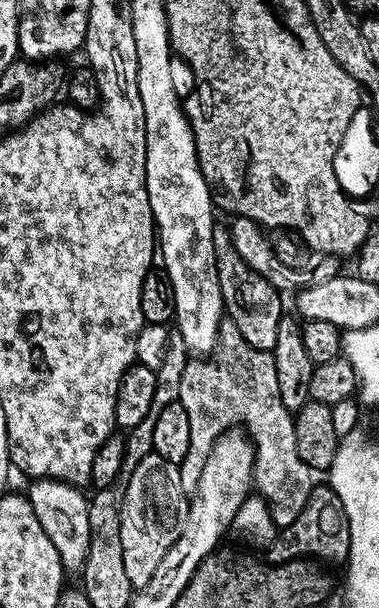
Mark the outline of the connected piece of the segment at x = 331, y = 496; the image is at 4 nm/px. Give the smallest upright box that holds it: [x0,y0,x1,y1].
[267,486,350,565]

